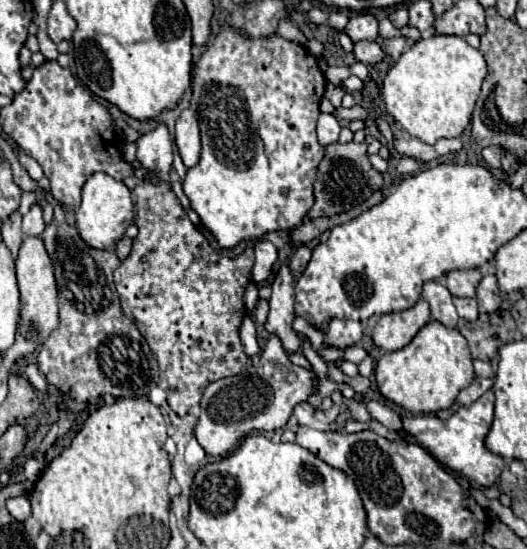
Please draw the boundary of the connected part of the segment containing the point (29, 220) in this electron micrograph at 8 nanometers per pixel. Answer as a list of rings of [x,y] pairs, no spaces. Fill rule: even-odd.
[[[34,205],[26,215],[24,215],[24,221],[22,221],[22,231],[24,235],[42,235],[44,231],[44,219],[42,219],[42,207],[40,205]]]

